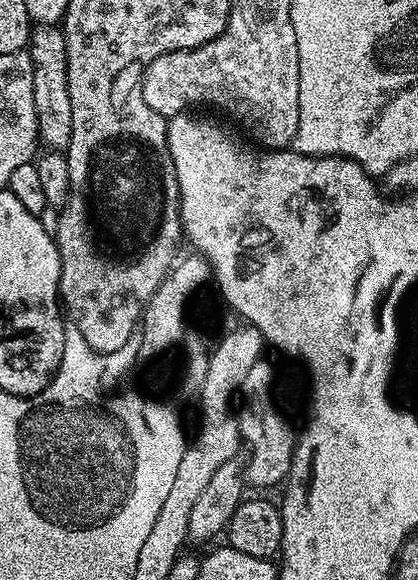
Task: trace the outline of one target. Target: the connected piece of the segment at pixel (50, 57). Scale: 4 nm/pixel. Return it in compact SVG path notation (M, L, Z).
M39 25L31 32L29 44L33 61L33 91L39 118L39 137L52 151L63 151L73 137L73 101L69 101L67 46L59 25Z

